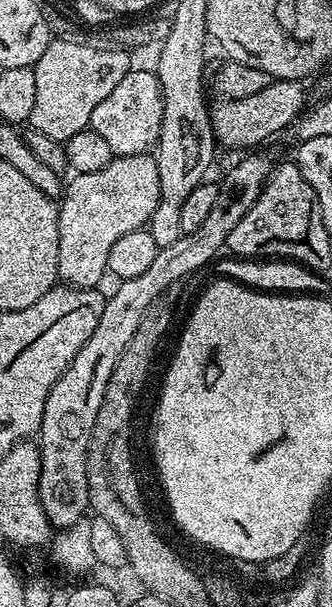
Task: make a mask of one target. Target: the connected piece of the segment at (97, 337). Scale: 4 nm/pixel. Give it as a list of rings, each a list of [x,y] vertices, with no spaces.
[[[251,152],[241,159],[218,183],[218,194],[214,198],[209,216],[197,228],[197,232],[182,233],[180,238],[168,247],[161,247],[157,256],[153,256],[153,264],[149,264],[141,276],[124,278],[119,287],[110,295],[106,295],[101,320],[97,320],[97,328],[89,335],[89,340],[81,344],[81,352],[73,356],[69,368],[61,372],[57,384],[49,392],[45,400],[45,412],[41,416],[41,424],[37,435],[39,459],[41,460],[41,476],[39,477],[39,499],[41,508],[45,508],[45,516],[51,521],[56,531],[69,528],[85,518],[88,513],[89,485],[86,484],[86,453],[89,452],[90,432],[101,407],[102,396],[105,394],[109,376],[114,365],[121,357],[121,352],[128,347],[129,340],[142,317],[150,306],[158,300],[163,292],[171,286],[182,283],[182,278],[198,272],[207,266],[226,247],[229,232],[241,224],[241,216],[256,202],[257,196],[263,191],[264,184],[273,169],[273,162],[263,152]]]

